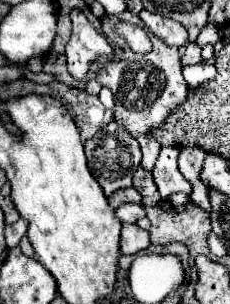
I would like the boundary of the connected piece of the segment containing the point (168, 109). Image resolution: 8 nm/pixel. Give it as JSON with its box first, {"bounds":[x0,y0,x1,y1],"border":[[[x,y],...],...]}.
{"bounds":[98,29,188,137],"border":[[[146,29],[150,41],[152,41],[152,51],[146,55],[130,53],[128,59],[114,59],[106,63],[100,73],[98,81],[108,87],[114,97],[116,97],[116,109],[114,109],[114,119],[126,127],[126,131],[132,137],[150,133],[154,127],[162,125],[166,117],[186,99],[188,95],[188,85],[182,77],[182,59],[178,49],[166,45],[162,39],[152,35]]]}

